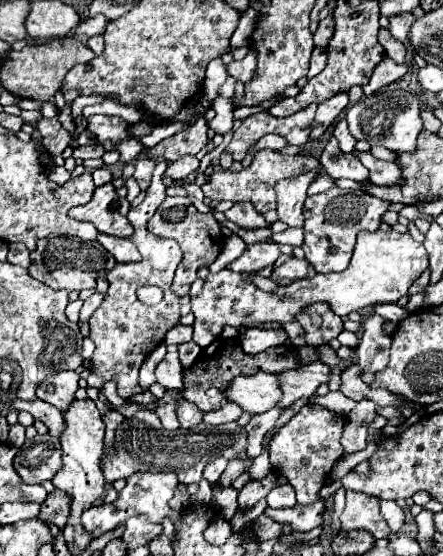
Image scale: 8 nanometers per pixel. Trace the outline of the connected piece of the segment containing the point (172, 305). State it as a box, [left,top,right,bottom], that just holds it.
[89,161,181,399]

